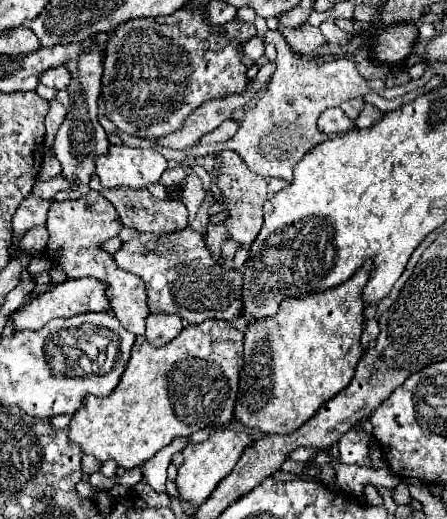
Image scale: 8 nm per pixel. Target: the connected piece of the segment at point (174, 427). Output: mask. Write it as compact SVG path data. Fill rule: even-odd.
M204 320L202 324L192 324L192 326L188 326L188 328L184 328L172 342L168 342L166 346L160 346L160 348L156 348L156 346L152 346L152 344L148 344L148 342L144 342L144 344L136 344L134 348L132 348L132 356L130 356L130 360L128 360L128 368L124 370L124 376L120 378L120 384L118 384L118 388L114 388L112 390L112 394L108 394L108 396L104 396L104 398L98 398L98 396L86 396L84 398L84 404L82 404L82 408L72 416L72 420L70 420L70 426L68 426L68 430L70 430L70 434L68 434L68 438L74 442L74 444L78 444L80 448L82 448L82 454L92 454L92 456L96 456L100 462L106 462L106 460L114 460L118 466L122 466L122 468L126 468L126 470L132 470L132 468L136 468L136 466L142 466L146 460L150 460L160 448L164 448L166 444L170 444L174 438L178 438L178 436L190 436L190 434L194 434L196 430L200 430L200 428L206 428L206 426L224 426L224 424L228 424L230 420L232 420L232 410L234 410L234 402L236 402L236 394L238 394L238 376L240 376L240 370L242 370L242 366L244 366L244 350L242 350L242 338L244 338L244 334L242 332L238 332L230 322L226 322L226 320Z

